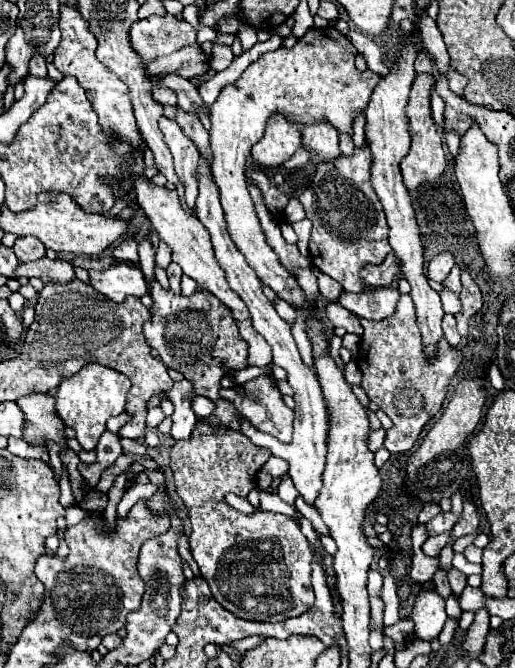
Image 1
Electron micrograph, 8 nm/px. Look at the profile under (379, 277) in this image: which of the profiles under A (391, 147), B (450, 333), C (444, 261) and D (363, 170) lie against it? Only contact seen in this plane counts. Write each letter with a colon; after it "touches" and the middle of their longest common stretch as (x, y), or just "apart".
A: touches (398, 262)
B: apart
C: apart
D: touches (372, 265)

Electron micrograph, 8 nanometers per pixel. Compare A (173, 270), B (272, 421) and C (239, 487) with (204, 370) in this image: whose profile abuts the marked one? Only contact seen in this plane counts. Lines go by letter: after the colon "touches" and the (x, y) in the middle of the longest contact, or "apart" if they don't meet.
A: touches (173, 291)
B: touches (227, 401)
C: touches (220, 425)

